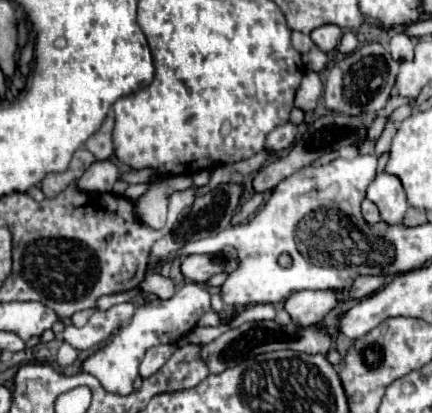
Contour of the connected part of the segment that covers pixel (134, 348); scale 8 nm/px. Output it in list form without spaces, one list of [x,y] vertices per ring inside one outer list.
[[[186,283],[184,287],[178,289],[178,293],[168,299],[154,299],[142,307],[136,309],[132,321],[122,327],[98,353],[94,353],[92,357],[88,357],[82,365],[82,369],[90,375],[94,375],[106,391],[110,393],[118,393],[118,395],[130,395],[132,383],[138,375],[138,365],[144,359],[146,351],[154,345],[164,345],[164,343],[176,343],[182,339],[182,335],[186,335],[188,331],[192,331],[198,323],[198,319],[210,311],[210,293],[206,287],[202,287],[200,283]]]

